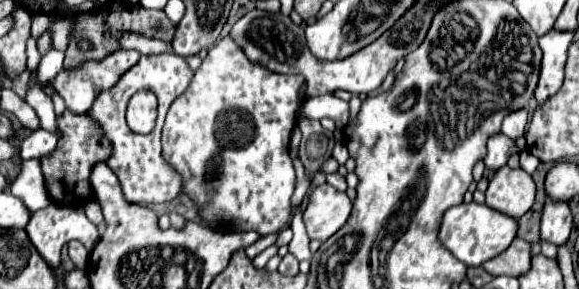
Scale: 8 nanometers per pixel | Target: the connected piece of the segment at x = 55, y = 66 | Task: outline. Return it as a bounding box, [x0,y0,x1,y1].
[37,51,63,87]

